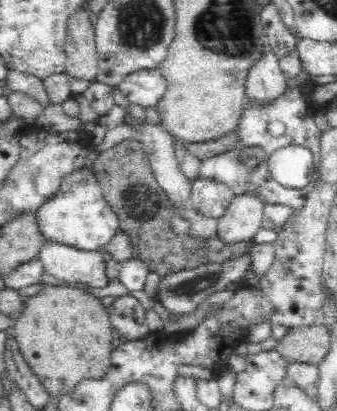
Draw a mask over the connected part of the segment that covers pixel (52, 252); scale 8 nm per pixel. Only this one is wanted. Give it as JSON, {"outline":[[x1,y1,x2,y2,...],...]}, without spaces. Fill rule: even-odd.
{"outline":[[44,240,37,256,44,270,69,284,88,284,104,288,111,280,106,277,103,252,85,251,62,242]]}

